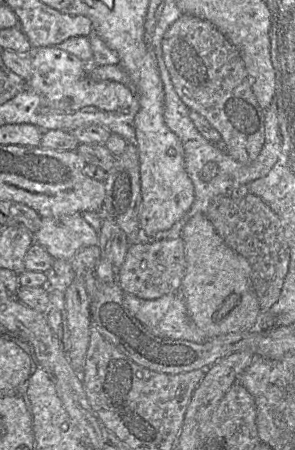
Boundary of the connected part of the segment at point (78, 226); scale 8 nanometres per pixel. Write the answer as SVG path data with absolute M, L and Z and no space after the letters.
M81 214L41 218L39 229L33 234L34 241L43 246L54 259L70 261L81 248L98 244L98 233Z

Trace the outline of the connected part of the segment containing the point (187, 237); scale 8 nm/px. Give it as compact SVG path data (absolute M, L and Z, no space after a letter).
M204 214L193 216L182 229L180 237L184 242L186 263L185 274L180 286L180 296L197 327L208 338L255 329L260 310L252 285L251 267L247 259L223 241Z

